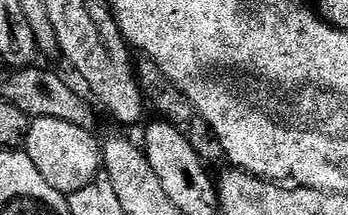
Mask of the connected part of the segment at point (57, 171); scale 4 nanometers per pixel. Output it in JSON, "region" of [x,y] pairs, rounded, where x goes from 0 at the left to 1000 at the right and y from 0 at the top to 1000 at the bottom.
{"region":[[[155,544],[92,553],[80,581],[75,698],[86,749],[109,767],[109,805],[121,805],[121,823],[132,823],[155,879],[204,898],[236,879],[236,860],[259,860],[259,842],[290,809],[293,665],[270,633],[264,609],[201,581],[201,563],[167,563]]]}

